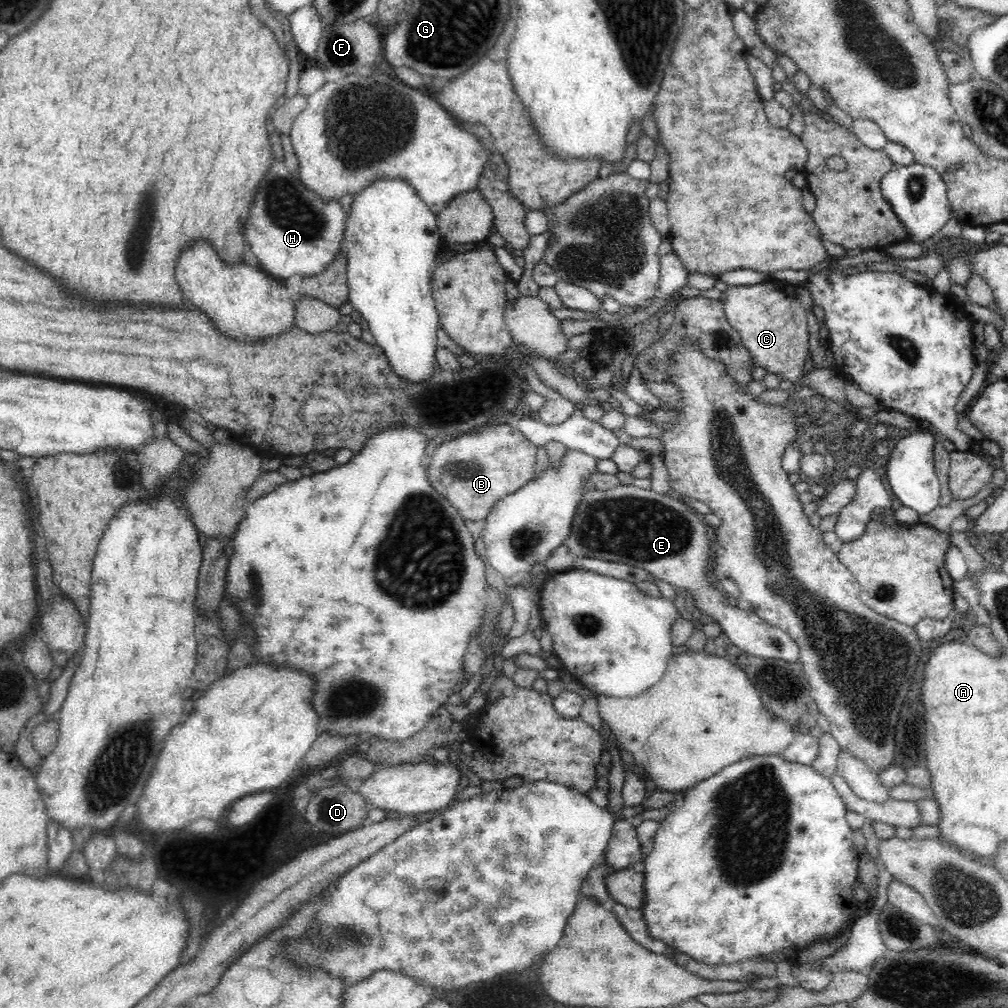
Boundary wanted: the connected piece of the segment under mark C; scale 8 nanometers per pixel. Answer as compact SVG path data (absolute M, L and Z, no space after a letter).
M771 278L756 286L728 287L723 292L720 302L727 322L735 332L738 332L740 343L751 355L754 368L763 368L766 374L776 375L780 378L780 382L788 380L794 387L796 385L801 388L808 387L813 394L818 394L825 400L841 406L844 414L858 419L856 422L869 422L871 417L862 415L848 402L845 393L846 379L837 369L823 373L811 373L804 370L810 347L807 310L800 304L796 288L790 282Z

